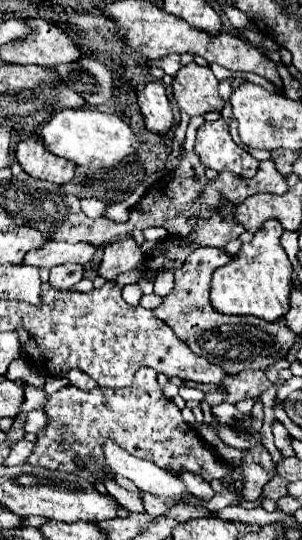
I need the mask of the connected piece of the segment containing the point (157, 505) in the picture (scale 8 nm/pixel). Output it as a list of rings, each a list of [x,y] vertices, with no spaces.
[[[141,492],[141,494],[144,500],[144,508],[151,516],[158,517],[170,509],[169,505],[150,493]]]

